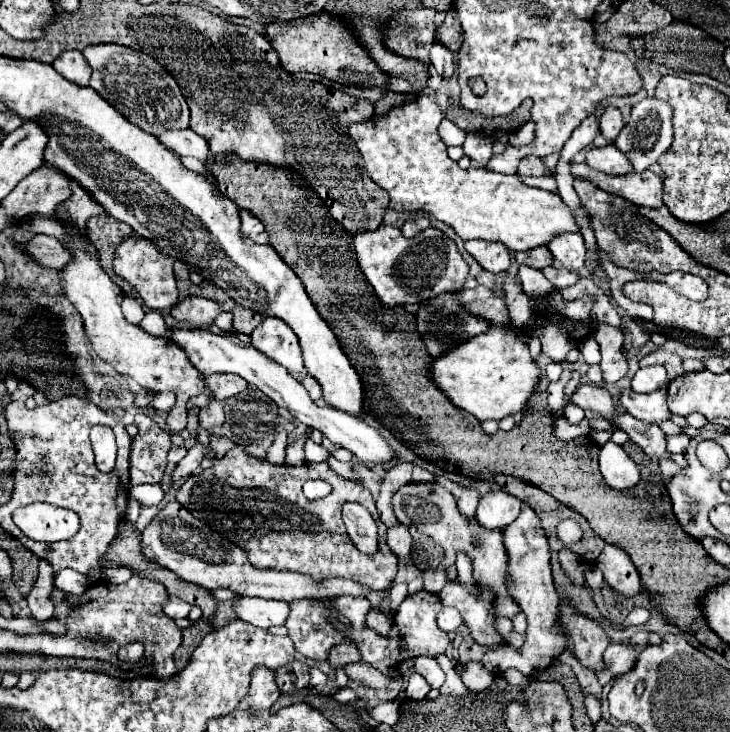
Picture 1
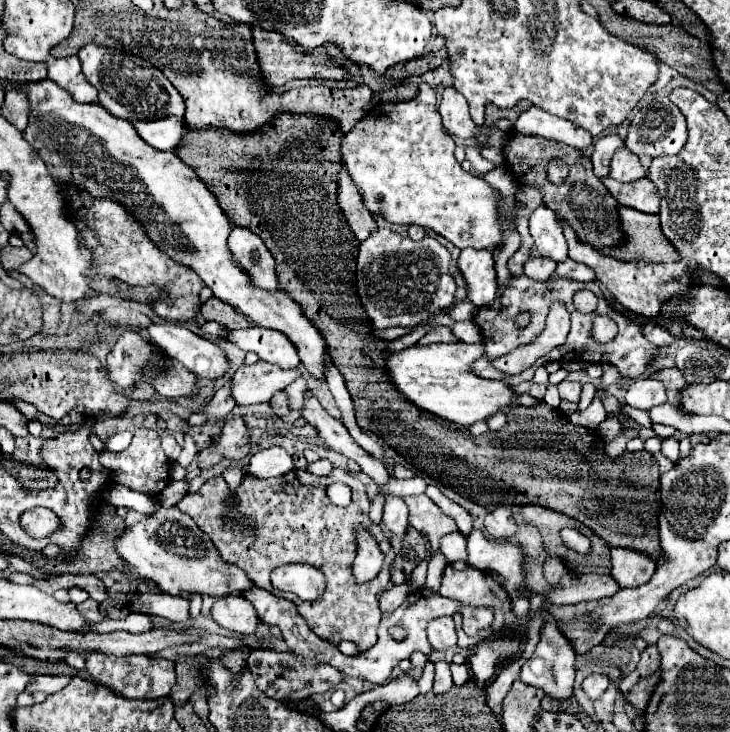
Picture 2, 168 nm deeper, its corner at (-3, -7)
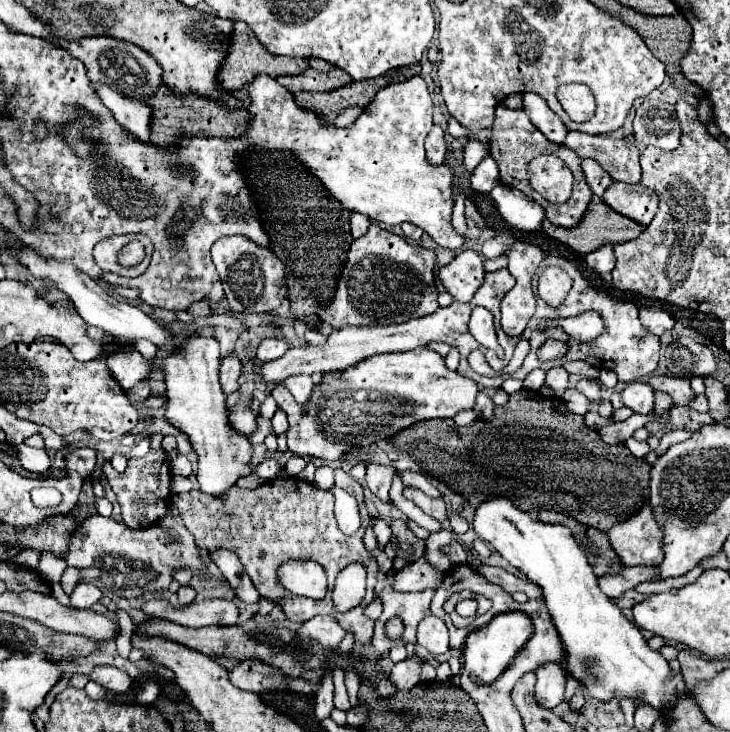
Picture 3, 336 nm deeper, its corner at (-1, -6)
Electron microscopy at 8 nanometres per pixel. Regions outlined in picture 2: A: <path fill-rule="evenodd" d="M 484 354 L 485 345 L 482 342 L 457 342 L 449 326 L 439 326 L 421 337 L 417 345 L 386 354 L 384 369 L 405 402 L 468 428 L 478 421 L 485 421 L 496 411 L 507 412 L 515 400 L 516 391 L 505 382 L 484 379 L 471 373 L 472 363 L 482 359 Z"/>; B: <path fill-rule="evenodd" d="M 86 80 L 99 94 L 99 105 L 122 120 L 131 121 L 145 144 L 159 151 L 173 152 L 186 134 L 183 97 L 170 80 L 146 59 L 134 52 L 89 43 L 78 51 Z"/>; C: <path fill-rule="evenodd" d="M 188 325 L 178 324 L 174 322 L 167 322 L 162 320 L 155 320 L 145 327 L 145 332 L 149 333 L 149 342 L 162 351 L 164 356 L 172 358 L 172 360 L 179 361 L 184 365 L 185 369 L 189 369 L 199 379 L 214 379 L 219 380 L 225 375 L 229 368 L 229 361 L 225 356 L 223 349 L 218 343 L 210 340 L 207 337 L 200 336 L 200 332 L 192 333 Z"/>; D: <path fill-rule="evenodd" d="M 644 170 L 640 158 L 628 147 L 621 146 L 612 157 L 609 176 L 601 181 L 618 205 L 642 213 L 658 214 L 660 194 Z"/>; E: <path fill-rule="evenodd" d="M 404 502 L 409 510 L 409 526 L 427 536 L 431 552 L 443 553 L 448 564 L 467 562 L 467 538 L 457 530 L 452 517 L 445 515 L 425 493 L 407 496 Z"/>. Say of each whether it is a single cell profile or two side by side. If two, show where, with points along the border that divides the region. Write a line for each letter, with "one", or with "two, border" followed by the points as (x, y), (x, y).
A: two, border (456, 342), (437, 342), (418, 344)
B: two, border (182, 118), (169, 115), (151, 117), (148, 120), (138, 118), (132, 122)
C: one
D: two, border (609, 176), (620, 181), (636, 180), (647, 176)
E: two, border (457, 530), (446, 533), (438, 541), (439, 550)

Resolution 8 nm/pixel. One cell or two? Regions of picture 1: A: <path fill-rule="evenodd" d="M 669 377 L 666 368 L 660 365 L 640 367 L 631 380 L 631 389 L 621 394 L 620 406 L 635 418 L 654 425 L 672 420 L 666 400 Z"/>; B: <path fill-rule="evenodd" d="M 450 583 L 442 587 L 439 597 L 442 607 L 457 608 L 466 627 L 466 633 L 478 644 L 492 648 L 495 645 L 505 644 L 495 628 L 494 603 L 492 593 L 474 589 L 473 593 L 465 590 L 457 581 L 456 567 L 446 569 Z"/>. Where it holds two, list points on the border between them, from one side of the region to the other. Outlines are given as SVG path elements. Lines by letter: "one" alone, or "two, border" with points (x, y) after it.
A: two, border (665, 387), (663, 386), (650, 393), (641, 393), (631, 389)
B: one

